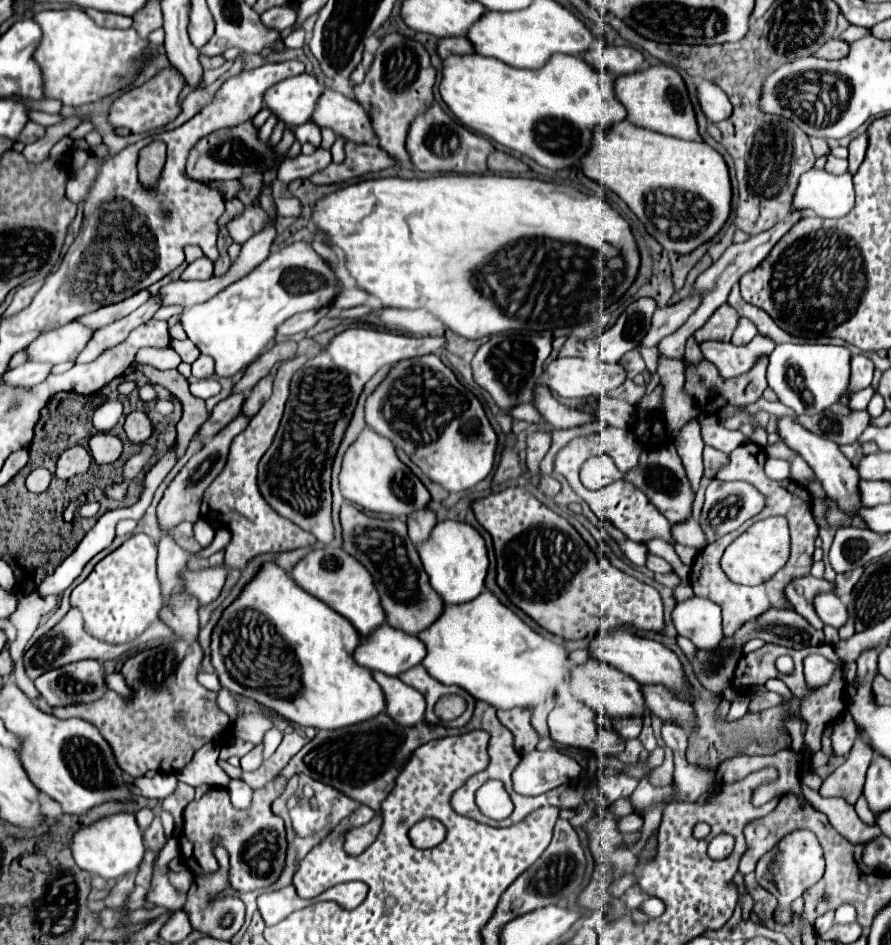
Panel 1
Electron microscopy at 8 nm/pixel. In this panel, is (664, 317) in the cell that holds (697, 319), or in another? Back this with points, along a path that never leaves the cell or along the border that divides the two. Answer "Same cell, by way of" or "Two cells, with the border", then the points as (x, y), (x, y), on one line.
Two cells, with the border (657, 345), (665, 336), (672, 334), (680, 325), (683, 325), (684, 321), (687, 321), (687, 318), (695, 312), (700, 301), (699, 298), (692, 295)

